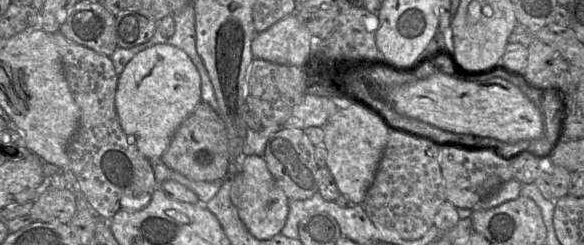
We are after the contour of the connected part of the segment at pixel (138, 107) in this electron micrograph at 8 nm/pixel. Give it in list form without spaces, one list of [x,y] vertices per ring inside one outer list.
[[[156,44],[139,52],[118,77],[115,106],[120,125],[147,159],[161,158],[177,129],[201,102],[199,72],[176,46]]]

